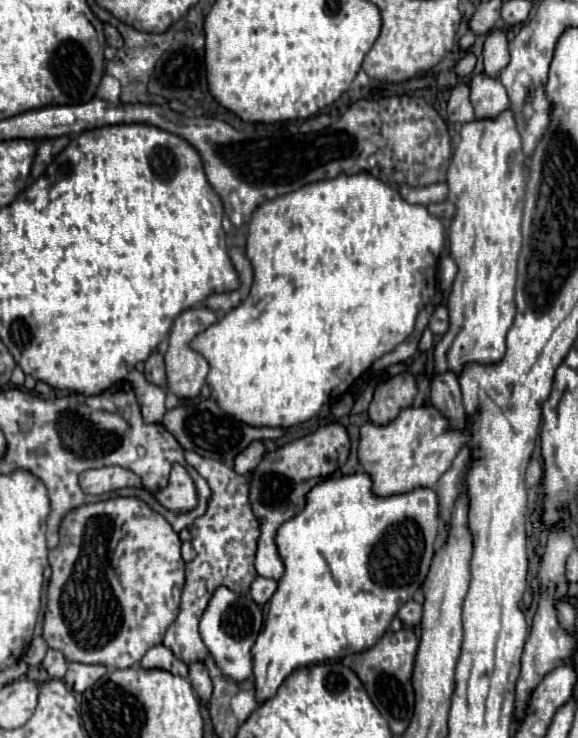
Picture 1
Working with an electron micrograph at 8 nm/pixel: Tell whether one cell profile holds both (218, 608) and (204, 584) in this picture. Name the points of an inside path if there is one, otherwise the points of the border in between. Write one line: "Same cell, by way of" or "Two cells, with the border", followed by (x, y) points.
Two cells, with the border (199, 628), (202, 614), (208, 607), (211, 595), (218, 586), (227, 586), (230, 590), (243, 595)

